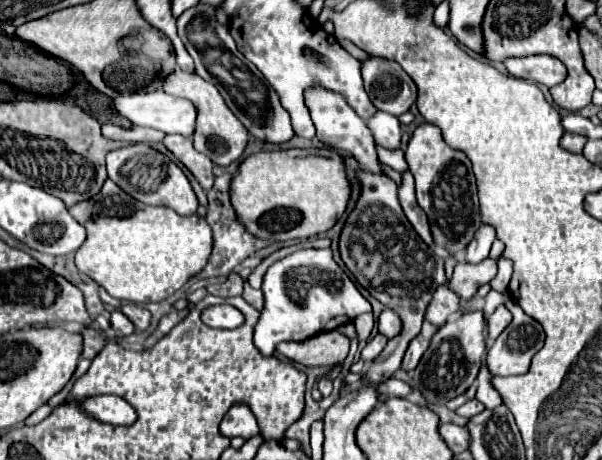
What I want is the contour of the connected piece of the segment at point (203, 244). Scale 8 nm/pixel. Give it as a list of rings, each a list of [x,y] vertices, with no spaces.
[[[111,180],[103,184],[103,190],[95,198],[91,198],[91,202],[81,202],[79,206],[73,206],[69,210],[87,228],[87,240],[75,256],[77,268],[119,300],[149,304],[169,298],[191,276],[199,274],[205,268],[213,250],[213,234],[211,226],[205,220],[203,208],[191,216],[181,216],[167,206],[149,206],[131,198]]]

